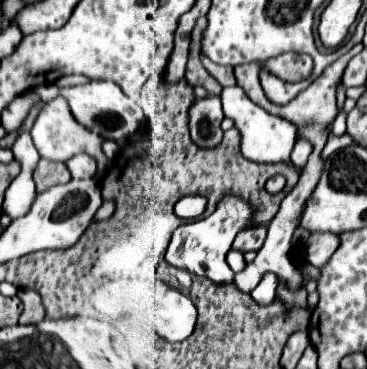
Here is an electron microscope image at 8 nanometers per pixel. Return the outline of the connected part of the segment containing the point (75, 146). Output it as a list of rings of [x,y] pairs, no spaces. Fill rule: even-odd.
[[[56,96],[56,98],[48,100],[42,106],[42,110],[40,110],[40,114],[38,114],[38,118],[36,118],[30,134],[32,134],[32,140],[34,140],[34,144],[36,144],[36,148],[38,148],[38,152],[40,152],[42,158],[56,160],[56,162],[66,162],[72,156],[76,156],[80,152],[86,152],[86,154],[94,156],[96,160],[104,160],[102,150],[100,150],[102,138],[94,136],[92,132],[86,132],[86,128],[78,126],[78,122],[74,120],[74,116],[72,116],[72,112],[70,112],[68,102],[66,102],[64,96]]]

